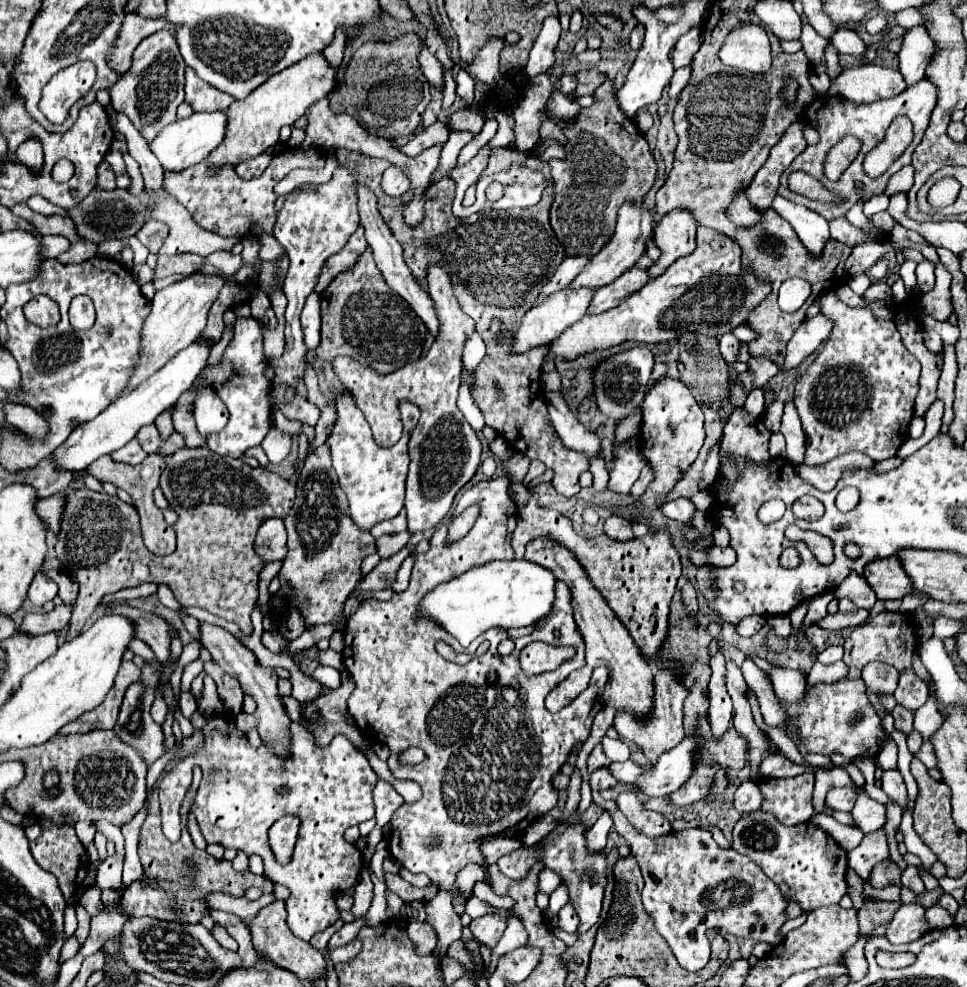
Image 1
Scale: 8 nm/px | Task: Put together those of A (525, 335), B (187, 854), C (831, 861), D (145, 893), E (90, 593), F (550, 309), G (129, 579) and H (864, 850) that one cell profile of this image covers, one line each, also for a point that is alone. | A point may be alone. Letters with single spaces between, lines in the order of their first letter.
A F
B D
C
E G
H

